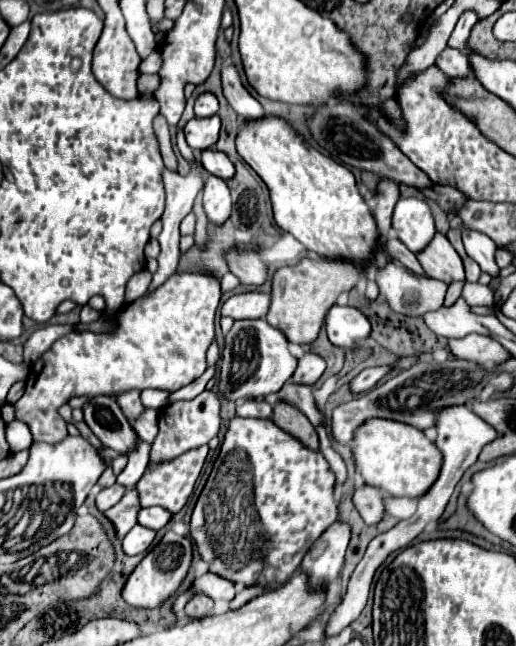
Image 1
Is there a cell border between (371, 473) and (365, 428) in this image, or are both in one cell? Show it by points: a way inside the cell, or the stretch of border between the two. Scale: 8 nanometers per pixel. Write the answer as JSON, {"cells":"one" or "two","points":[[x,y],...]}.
{"cells":"one","points":[[362,450]]}

